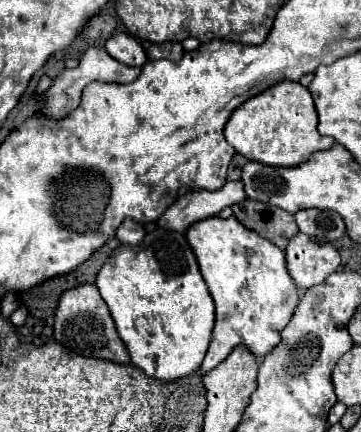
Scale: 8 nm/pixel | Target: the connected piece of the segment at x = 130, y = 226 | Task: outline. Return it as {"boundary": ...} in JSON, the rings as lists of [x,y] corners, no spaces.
{"boundary":[[[132,219],[122,221],[122,225],[116,231],[116,237],[124,245],[138,245],[144,239],[144,225],[136,223]]]}

